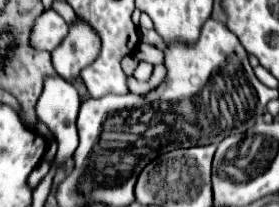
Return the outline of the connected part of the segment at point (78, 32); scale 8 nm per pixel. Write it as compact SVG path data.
M79 16L73 24L69 24L69 32L63 38L61 46L51 52L53 68L65 78L75 78L85 66L97 60L99 54L99 38L97 32L87 24L81 22Z

